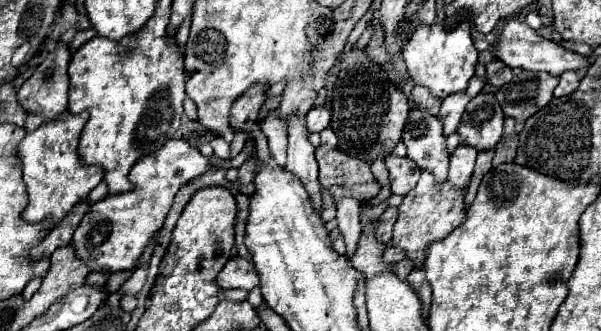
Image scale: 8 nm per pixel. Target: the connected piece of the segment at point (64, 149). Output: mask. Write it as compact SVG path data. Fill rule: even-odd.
M88 111L82 113L62 113L52 121L44 121L38 129L28 133L24 141L16 147L16 155L22 163L24 183L28 187L28 207L22 213L22 219L30 223L38 223L44 217L52 217L52 223L60 223L66 213L80 203L104 177L104 169L100 165L84 165L78 157L78 139L84 123L88 121Z

